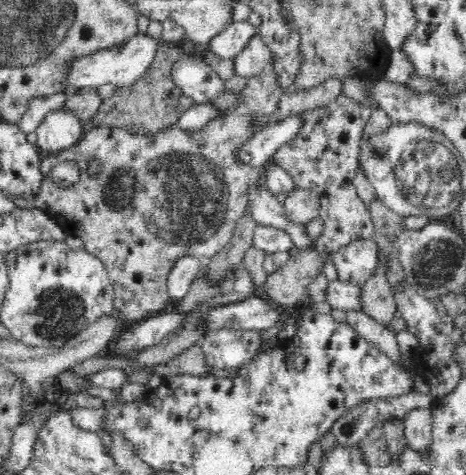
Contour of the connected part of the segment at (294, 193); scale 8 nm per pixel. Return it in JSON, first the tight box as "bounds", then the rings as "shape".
{"bounds":[283,189,319,225],"shape":[[[293,189],[283,201],[283,213],[293,225],[304,225],[318,217],[319,202],[317,196],[309,190]]]}

